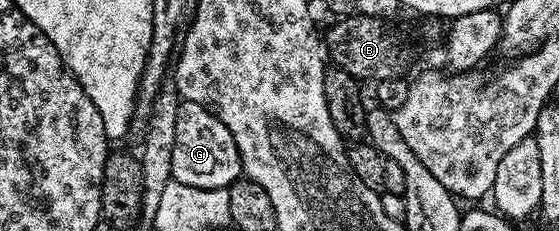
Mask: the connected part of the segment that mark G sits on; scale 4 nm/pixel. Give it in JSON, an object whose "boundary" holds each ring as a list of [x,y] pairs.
{"boundary":[[[181,103],[179,117],[175,117],[175,147],[171,149],[171,173],[173,181],[205,190],[223,190],[236,179],[242,178],[241,154],[235,145],[235,137],[231,137],[231,129],[227,129],[227,125],[223,125],[223,121],[219,121],[219,117],[215,117],[202,103]]]}

